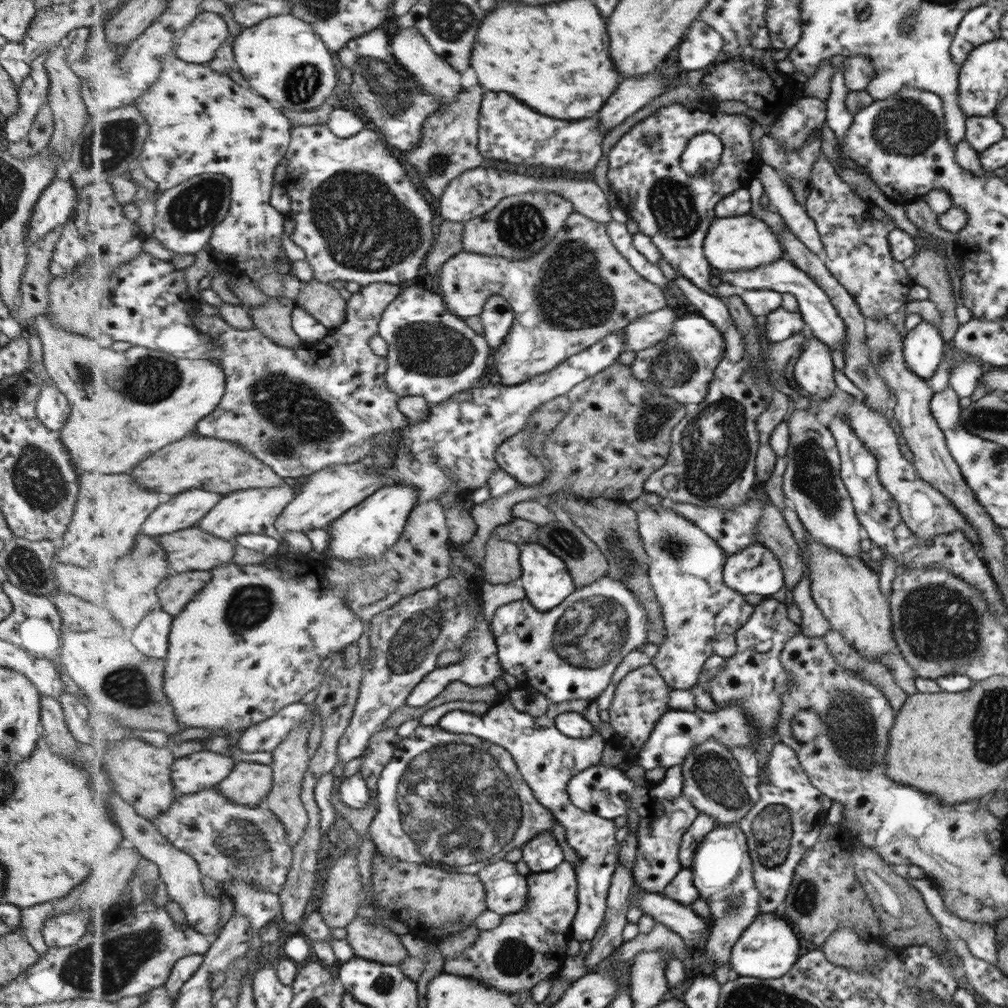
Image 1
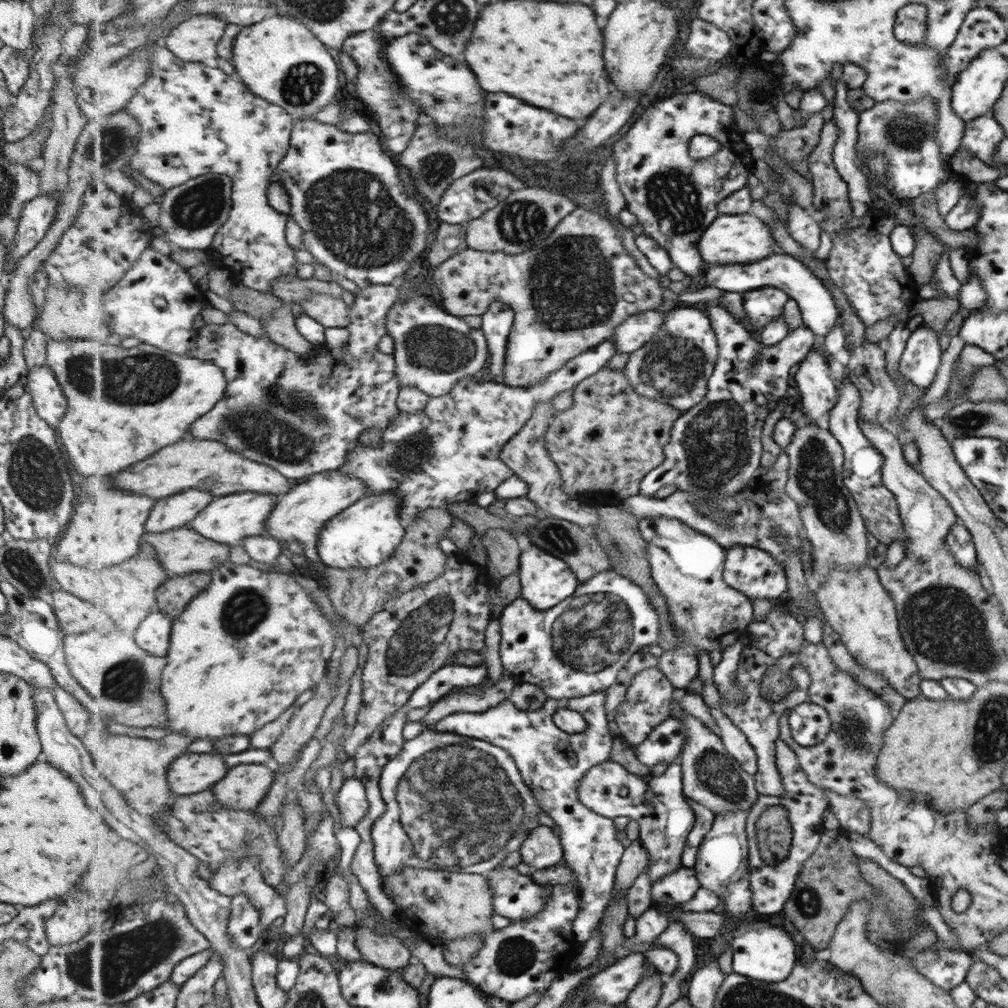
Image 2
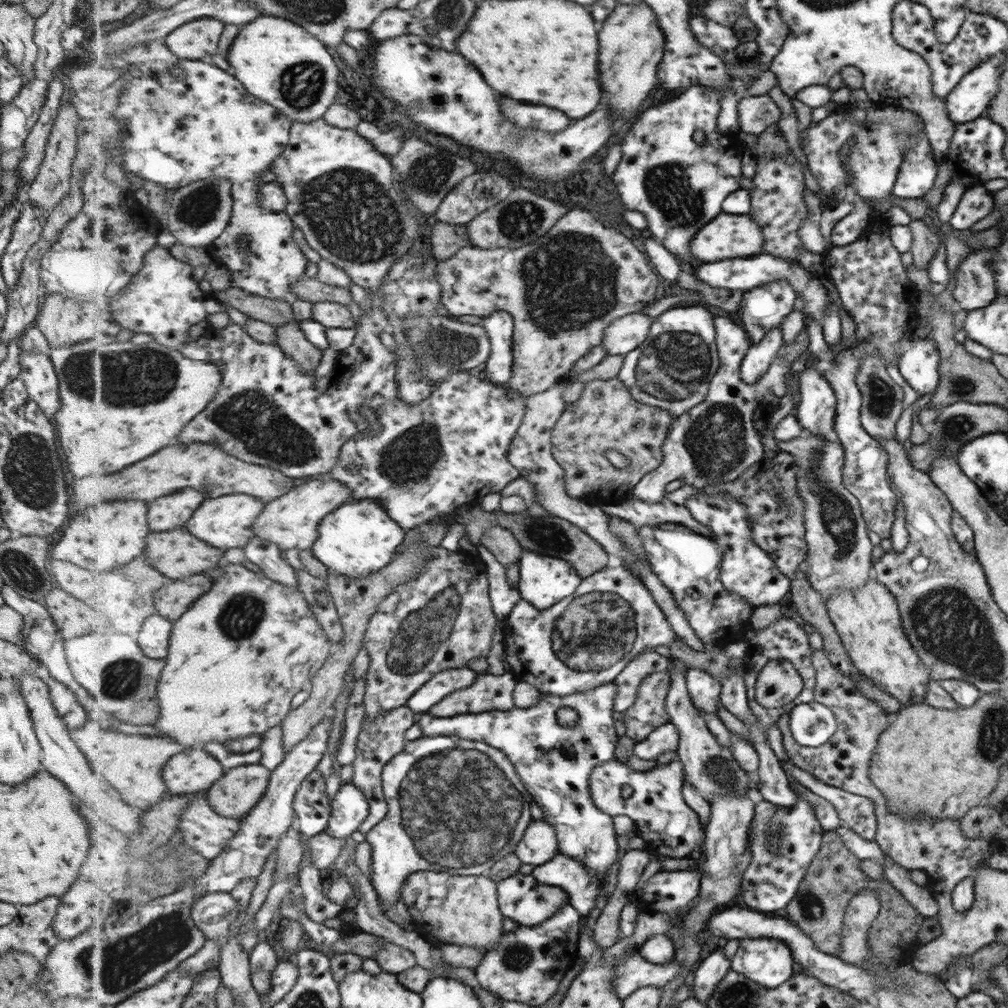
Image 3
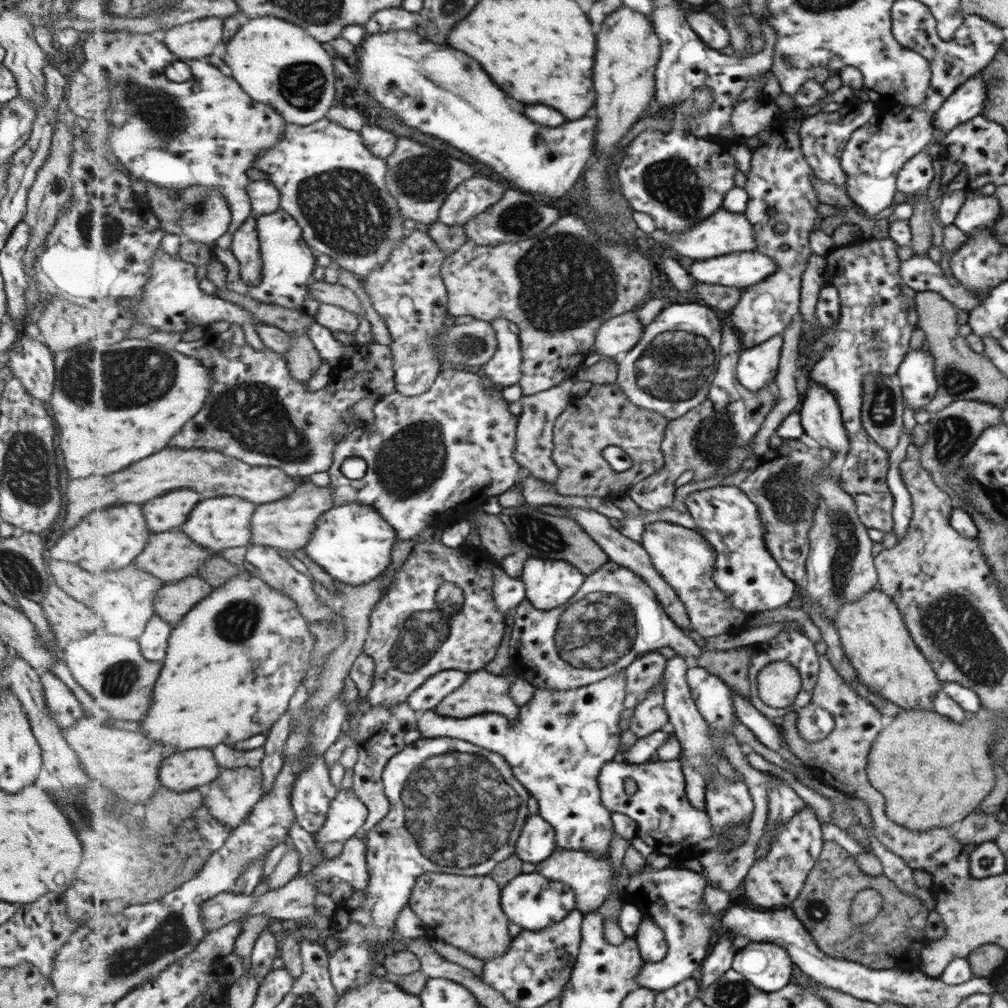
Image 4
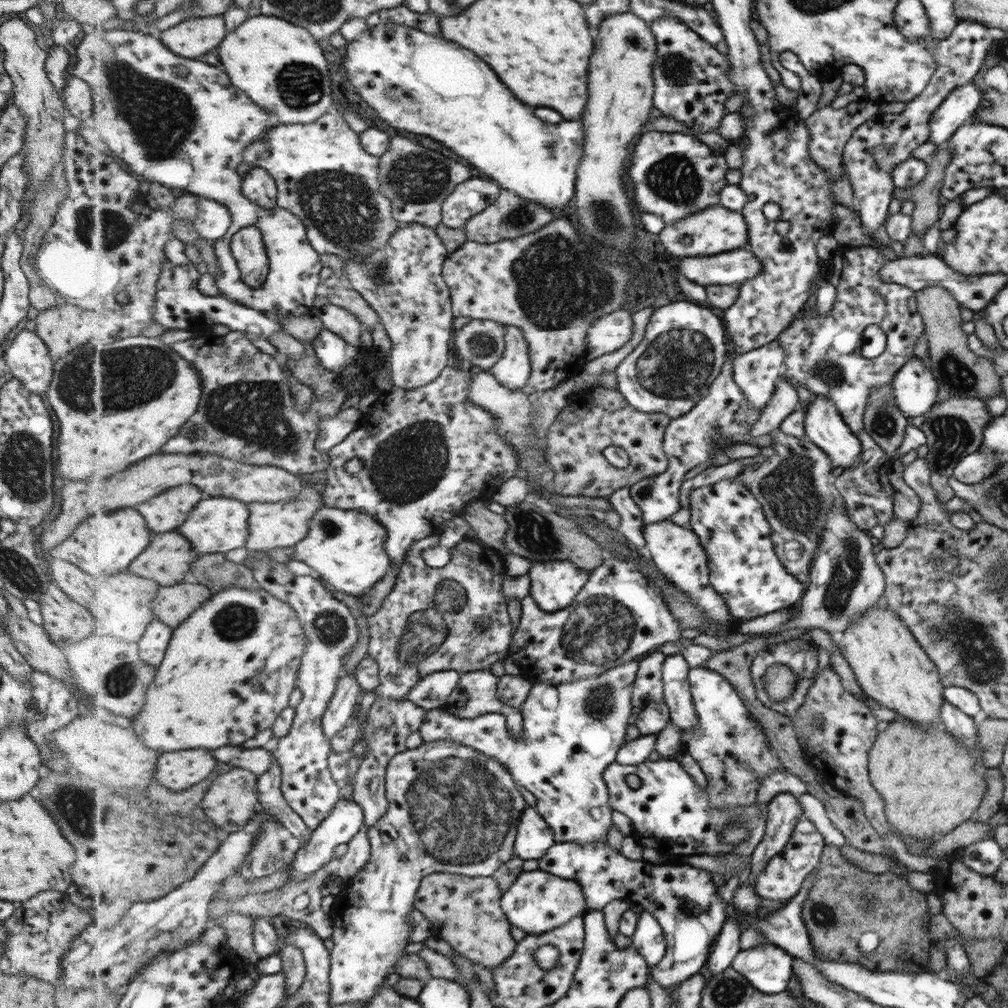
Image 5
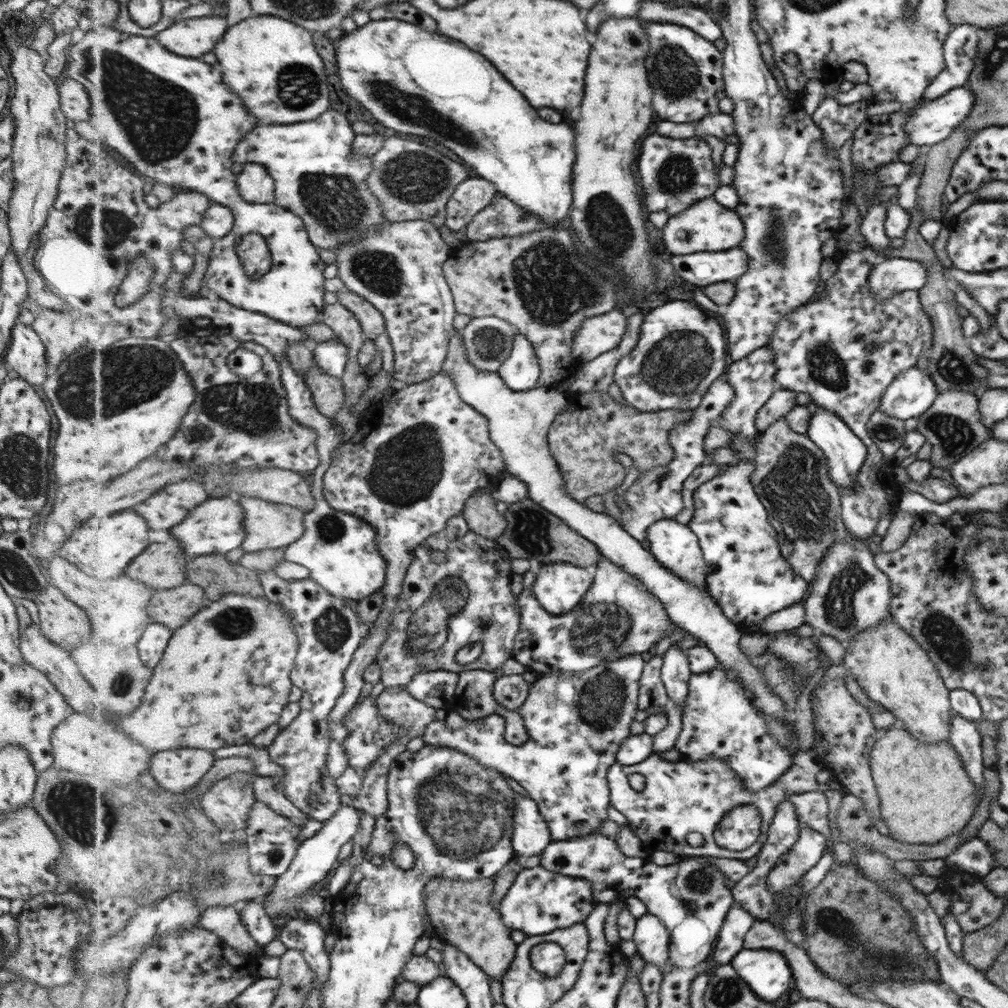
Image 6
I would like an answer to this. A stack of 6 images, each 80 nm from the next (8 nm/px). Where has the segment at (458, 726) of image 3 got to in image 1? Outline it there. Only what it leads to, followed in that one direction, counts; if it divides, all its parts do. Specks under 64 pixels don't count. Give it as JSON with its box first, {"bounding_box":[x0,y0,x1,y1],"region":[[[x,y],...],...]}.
{"bounding_box":[440,697,621,942],"region":[[[508,697],[500,699],[483,716],[464,710],[454,710],[445,714],[440,724],[447,732],[472,734],[504,746],[513,755],[516,765],[533,789],[537,800],[551,810],[565,828],[567,843],[581,860],[579,865],[575,866],[580,907],[572,926],[574,938],[581,942],[592,941],[605,924],[609,891],[615,869],[621,862],[621,849],[620,842],[615,838],[618,829],[616,822],[581,810],[571,803],[568,793],[568,784],[573,777],[601,762],[605,752],[605,741],[598,733],[582,740],[570,738],[556,727],[556,718],[564,712],[577,711],[584,714],[593,725],[597,725],[601,724],[599,710],[598,698],[587,698],[563,703],[551,702],[549,710],[543,716],[535,717],[517,710],[512,699]]]}

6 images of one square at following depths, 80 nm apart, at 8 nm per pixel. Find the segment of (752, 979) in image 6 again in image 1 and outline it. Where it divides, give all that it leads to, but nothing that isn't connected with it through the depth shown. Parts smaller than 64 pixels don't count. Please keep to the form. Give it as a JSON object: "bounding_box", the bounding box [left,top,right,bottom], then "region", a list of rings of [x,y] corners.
{"bounding_box":[730,913,799,979],"region":[[[760,913],[756,921],[744,932],[737,944],[732,948],[730,966],[741,977],[757,977],[762,979],[783,977],[791,972],[798,960],[799,944],[797,936],[791,932],[787,922],[774,913]]]}

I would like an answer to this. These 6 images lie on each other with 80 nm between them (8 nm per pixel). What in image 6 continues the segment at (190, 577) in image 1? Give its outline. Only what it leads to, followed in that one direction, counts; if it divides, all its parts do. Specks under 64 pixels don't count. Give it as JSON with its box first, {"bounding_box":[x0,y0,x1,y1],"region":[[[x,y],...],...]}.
{"bounding_box":[148,582,208,631],"region":[[[187,582],[171,590],[156,590],[148,606],[153,622],[176,631],[191,621],[208,604],[205,590]]]}

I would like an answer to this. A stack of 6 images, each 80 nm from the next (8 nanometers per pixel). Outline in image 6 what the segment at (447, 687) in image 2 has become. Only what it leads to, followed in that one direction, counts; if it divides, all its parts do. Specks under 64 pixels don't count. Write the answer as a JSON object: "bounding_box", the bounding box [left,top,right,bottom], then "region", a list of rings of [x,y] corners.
{"bounding_box":[408,670,460,709],"region":[[[447,670],[420,672],[408,684],[408,691],[421,702],[440,709],[447,700],[454,698],[460,673]]]}

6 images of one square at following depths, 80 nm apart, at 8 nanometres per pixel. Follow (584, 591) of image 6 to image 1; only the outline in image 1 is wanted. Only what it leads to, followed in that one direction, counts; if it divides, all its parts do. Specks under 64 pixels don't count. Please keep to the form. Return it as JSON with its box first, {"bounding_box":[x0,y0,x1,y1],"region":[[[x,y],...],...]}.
{"bounding_box":[520,542,579,611],"region":[[[538,542],[525,544],[520,554],[520,564],[522,566],[520,581],[525,588],[526,598],[537,607],[537,610],[548,611],[559,606],[579,588],[569,572],[568,564]]]}

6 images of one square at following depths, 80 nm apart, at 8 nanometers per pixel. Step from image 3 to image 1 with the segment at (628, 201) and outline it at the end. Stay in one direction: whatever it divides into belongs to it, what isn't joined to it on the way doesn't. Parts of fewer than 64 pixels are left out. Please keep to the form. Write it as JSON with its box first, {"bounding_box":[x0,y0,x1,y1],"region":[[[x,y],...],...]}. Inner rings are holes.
{"bounding_box":[608,99,756,295],"region":[[[699,99],[694,103],[671,104],[656,110],[647,118],[633,125],[608,152],[608,183],[616,194],[619,207],[638,223],[639,232],[650,236],[654,245],[663,253],[665,260],[679,274],[688,278],[701,290],[715,295],[715,286],[711,284],[713,277],[712,264],[704,253],[704,242],[708,236],[713,221],[716,220],[716,206],[729,194],[746,186],[749,178],[754,177],[756,161],[753,153],[753,140],[751,140],[753,121],[744,115],[729,115],[719,112],[716,104],[709,104]],[[703,133],[713,133],[719,136],[724,144],[722,161],[715,171],[707,175],[693,177],[687,174],[681,166],[681,157],[689,141]],[[648,134],[656,134],[651,144],[645,144]]]}

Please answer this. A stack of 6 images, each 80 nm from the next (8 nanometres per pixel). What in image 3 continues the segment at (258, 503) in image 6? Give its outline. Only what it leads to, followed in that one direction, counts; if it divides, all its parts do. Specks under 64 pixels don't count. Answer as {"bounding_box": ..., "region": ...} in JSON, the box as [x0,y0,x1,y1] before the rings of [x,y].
{"bounding_box":[256,478,352,551],"region":[[[333,478],[308,481],[267,503],[261,517],[256,521],[256,537],[277,544],[283,551],[291,548],[312,551],[319,537],[321,522],[349,500],[352,500],[352,490],[347,483]]]}

